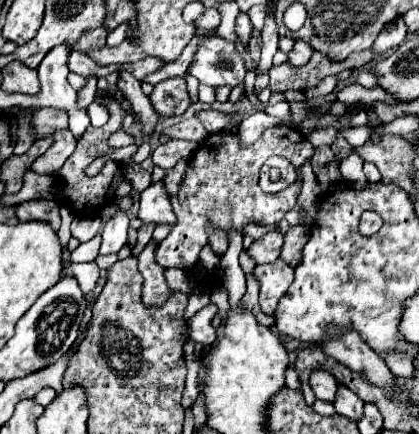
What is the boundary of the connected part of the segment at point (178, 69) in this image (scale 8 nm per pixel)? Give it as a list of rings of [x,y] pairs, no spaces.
[[[195,35],[177,60],[175,60],[173,63],[167,64],[160,70],[149,74],[142,80],[142,83],[148,82],[155,86],[165,79],[183,76],[192,61],[193,53],[196,51],[201,41],[204,40],[205,39],[202,37]]]

